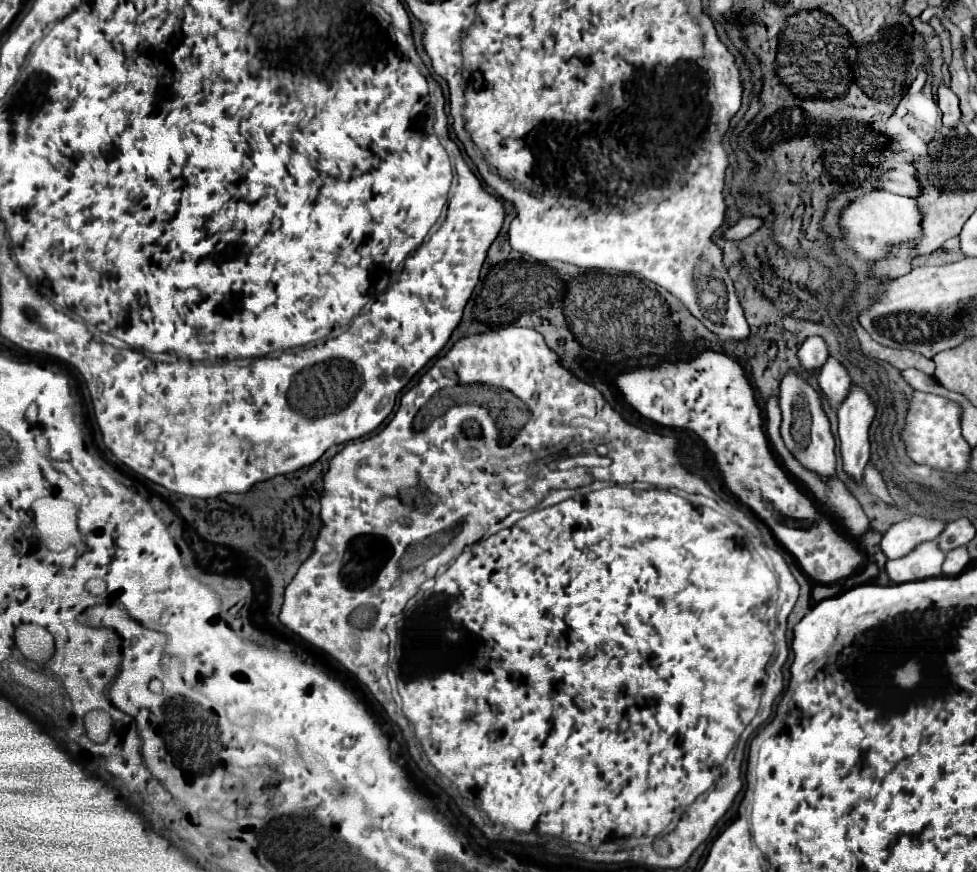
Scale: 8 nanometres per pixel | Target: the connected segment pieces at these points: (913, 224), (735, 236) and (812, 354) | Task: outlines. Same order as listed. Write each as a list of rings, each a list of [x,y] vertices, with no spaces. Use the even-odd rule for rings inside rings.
[[[884,190],[852,200],[846,206],[840,224],[850,248],[868,260],[888,258],[900,244],[912,244],[922,236],[922,212],[918,210],[916,200]]]
[[[748,216],[748,218],[742,218],[736,226],[726,228],[722,236],[730,238],[730,240],[742,240],[742,238],[748,238],[750,234],[754,234],[762,224],[764,224],[764,220],[760,216]]]
[[[820,336],[806,338],[798,350],[798,358],[802,362],[802,368],[806,368],[806,370],[822,368],[824,360],[828,358],[828,346],[826,346],[824,338],[820,338]]]

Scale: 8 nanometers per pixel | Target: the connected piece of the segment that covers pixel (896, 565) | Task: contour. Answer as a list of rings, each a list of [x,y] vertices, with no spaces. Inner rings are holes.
[[[928,540],[918,544],[912,552],[902,558],[888,560],[886,572],[892,582],[912,582],[912,580],[926,580],[932,576],[940,576],[940,566],[944,562],[944,552],[938,548],[936,540]]]

